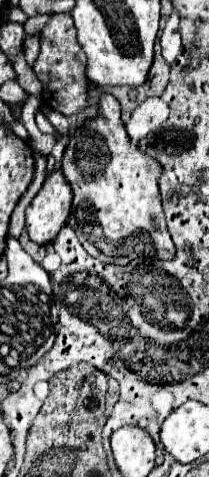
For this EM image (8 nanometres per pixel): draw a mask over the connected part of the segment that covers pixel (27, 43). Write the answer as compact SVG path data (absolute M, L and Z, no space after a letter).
M26 34L22 44L24 44L24 58L26 58L28 66L34 66L36 58L40 54L40 34L34 34L34 36Z

